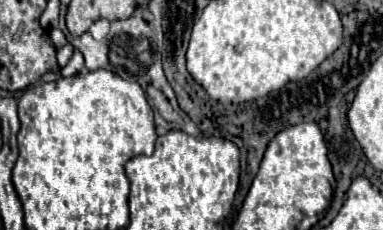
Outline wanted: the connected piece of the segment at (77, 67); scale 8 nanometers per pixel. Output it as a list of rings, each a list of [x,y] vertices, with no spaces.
[[[76,52],[74,56],[72,56],[72,60],[64,66],[64,68],[60,68],[60,76],[74,76],[76,72],[80,72],[84,68],[84,62],[82,62],[82,56]]]

